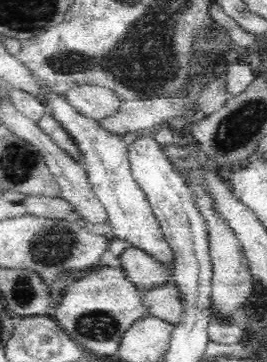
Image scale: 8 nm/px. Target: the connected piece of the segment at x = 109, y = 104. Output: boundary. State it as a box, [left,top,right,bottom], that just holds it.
[63,85,123,120]

